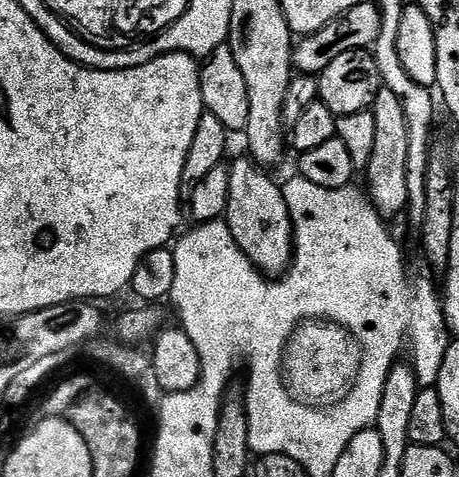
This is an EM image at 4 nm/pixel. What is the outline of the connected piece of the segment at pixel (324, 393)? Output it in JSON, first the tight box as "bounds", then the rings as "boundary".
{"bounds":[283,323,361,408],"boundary":[[[301,323],[284,350],[283,376],[289,394],[304,406],[328,408],[341,402],[359,375],[361,345],[346,328],[336,323]]]}

